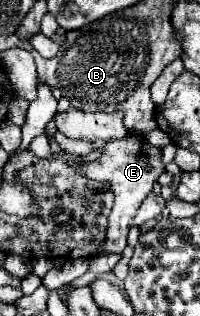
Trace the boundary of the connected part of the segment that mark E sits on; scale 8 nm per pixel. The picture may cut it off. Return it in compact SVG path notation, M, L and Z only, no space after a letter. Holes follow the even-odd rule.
M124 138L124 140L112 140L106 144L102 156L96 162L90 162L84 158L80 174L94 180L94 182L104 182L114 194L114 206L108 216L108 228L106 228L106 238L100 246L98 254L122 254L126 248L128 240L128 230L132 226L132 218L136 216L144 196L152 192L154 184L158 182L158 176L164 172L164 164L160 162L160 148L152 148L148 142L138 140L138 138ZM130 140L134 140L130 144Z

